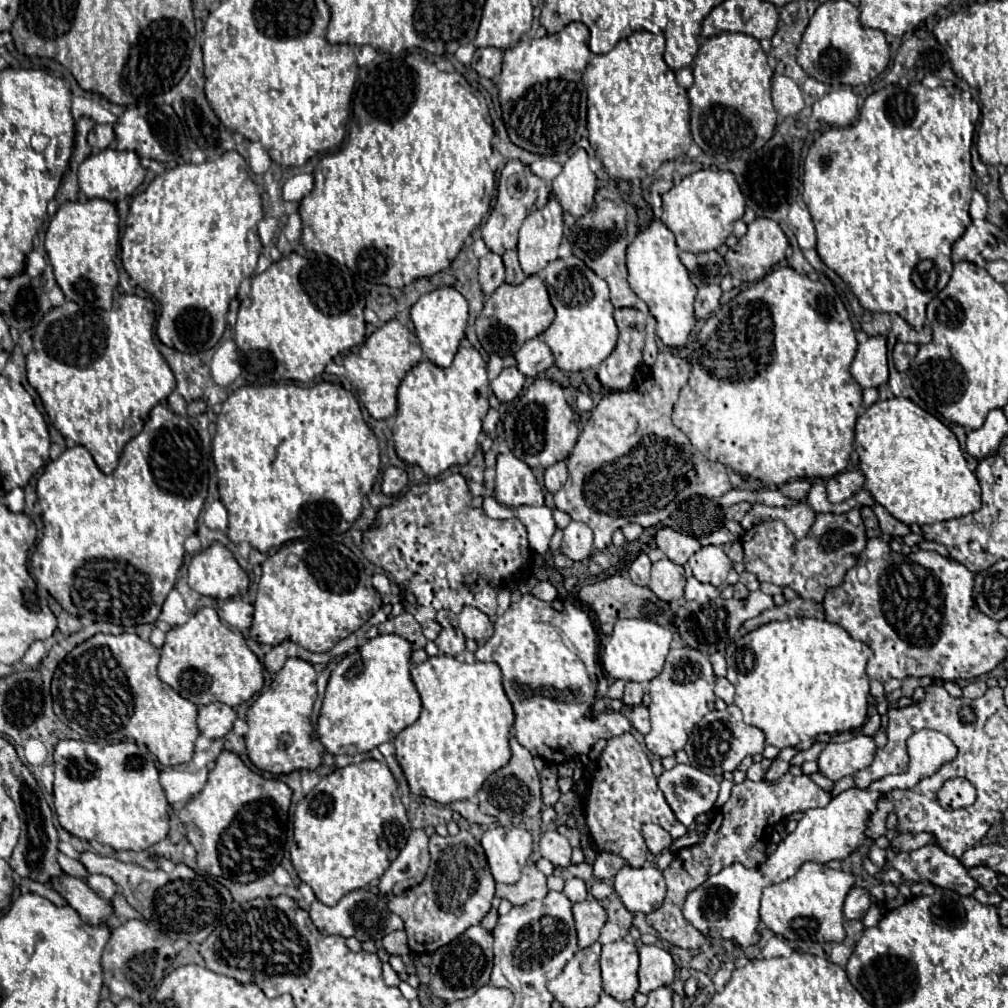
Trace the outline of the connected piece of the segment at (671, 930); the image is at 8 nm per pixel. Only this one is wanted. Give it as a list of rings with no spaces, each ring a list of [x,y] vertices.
[[[786,773],[784,777],[780,777],[774,783],[768,781],[742,781],[738,785],[734,785],[730,799],[726,801],[726,805],[716,811],[712,823],[708,825],[706,831],[706,839],[702,843],[696,843],[690,847],[680,849],[674,855],[674,861],[670,863],[668,869],[664,869],[664,879],[666,879],[666,887],[668,893],[662,901],[662,905],[654,911],[646,915],[646,923],[652,925],[660,939],[668,941],[670,945],[682,947],[682,949],[698,949],[702,945],[706,945],[710,939],[704,933],[698,933],[698,929],[694,929],[694,925],[690,925],[684,915],[682,915],[682,905],[686,901],[686,895],[696,889],[698,885],[702,885],[706,881],[706,877],[722,871],[724,867],[732,865],[734,861],[742,863],[748,869],[756,869],[760,863],[766,861],[766,833],[770,833],[774,829],[774,825],[778,821],[782,821],[784,817],[788,817],[790,813],[796,811],[806,811],[812,807],[826,807],[830,803],[830,793],[820,789],[808,775],[800,775],[794,777],[790,773]]]

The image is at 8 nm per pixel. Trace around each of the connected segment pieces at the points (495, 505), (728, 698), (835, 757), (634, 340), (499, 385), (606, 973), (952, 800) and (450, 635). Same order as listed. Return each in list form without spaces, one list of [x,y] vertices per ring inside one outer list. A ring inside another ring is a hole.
[[[484,497],[484,511],[492,519],[512,519],[514,511],[502,503],[498,503],[494,497]]]
[[[718,679],[718,681],[716,681],[716,695],[718,695],[726,705],[732,705],[732,703],[734,703],[734,685],[730,685],[728,679]]]
[[[856,735],[850,741],[826,743],[818,757],[820,773],[832,781],[838,781],[846,775],[852,775],[860,769],[866,769],[874,761],[876,745],[868,735]]]
[[[614,309],[614,321],[618,325],[618,343],[610,357],[598,367],[598,379],[606,389],[628,389],[636,369],[642,363],[644,347],[644,319],[638,309]]]
[[[508,367],[508,369],[502,369],[502,373],[490,383],[490,387],[500,403],[508,403],[514,397],[518,397],[518,393],[524,387],[524,381],[526,377],[516,367]]]
[[[624,939],[602,945],[600,955],[602,985],[608,995],[618,1001],[632,999],[638,991],[638,951]]]
[[[956,777],[956,779],[946,781],[942,791],[944,791],[944,807],[946,809],[968,807],[974,803],[974,797],[976,797],[974,785],[970,785],[970,781],[966,781],[964,777]]]
[[[454,627],[442,629],[434,643],[440,649],[440,653],[444,653],[444,655],[460,655],[460,653],[464,653],[464,635]]]

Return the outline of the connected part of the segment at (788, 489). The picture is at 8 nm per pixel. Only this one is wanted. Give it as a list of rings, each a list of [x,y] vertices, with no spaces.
[[[800,479],[800,481],[788,481],[788,483],[784,483],[784,485],[780,487],[780,493],[782,493],[784,497],[790,497],[790,499],[800,501],[800,499],[806,497],[808,489],[810,489],[810,481]]]

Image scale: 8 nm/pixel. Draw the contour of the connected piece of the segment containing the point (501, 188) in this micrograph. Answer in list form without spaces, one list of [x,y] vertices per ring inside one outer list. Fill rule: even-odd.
[[[508,161],[506,167],[502,169],[502,175],[500,175],[500,181],[498,181],[496,205],[494,205],[494,209],[492,209],[486,225],[482,227],[482,237],[484,237],[486,245],[488,245],[488,249],[494,251],[494,253],[498,253],[498,255],[502,255],[508,249],[514,249],[516,243],[518,243],[518,229],[520,229],[522,221],[526,219],[528,213],[542,209],[548,203],[548,197],[550,197],[550,185],[544,179],[536,177],[530,171],[530,167],[526,167],[524,163],[520,163],[520,161]],[[512,175],[516,175],[516,177],[522,179],[520,181],[522,185],[516,185],[518,189],[514,189],[514,187],[510,189],[508,187],[508,179]]]

